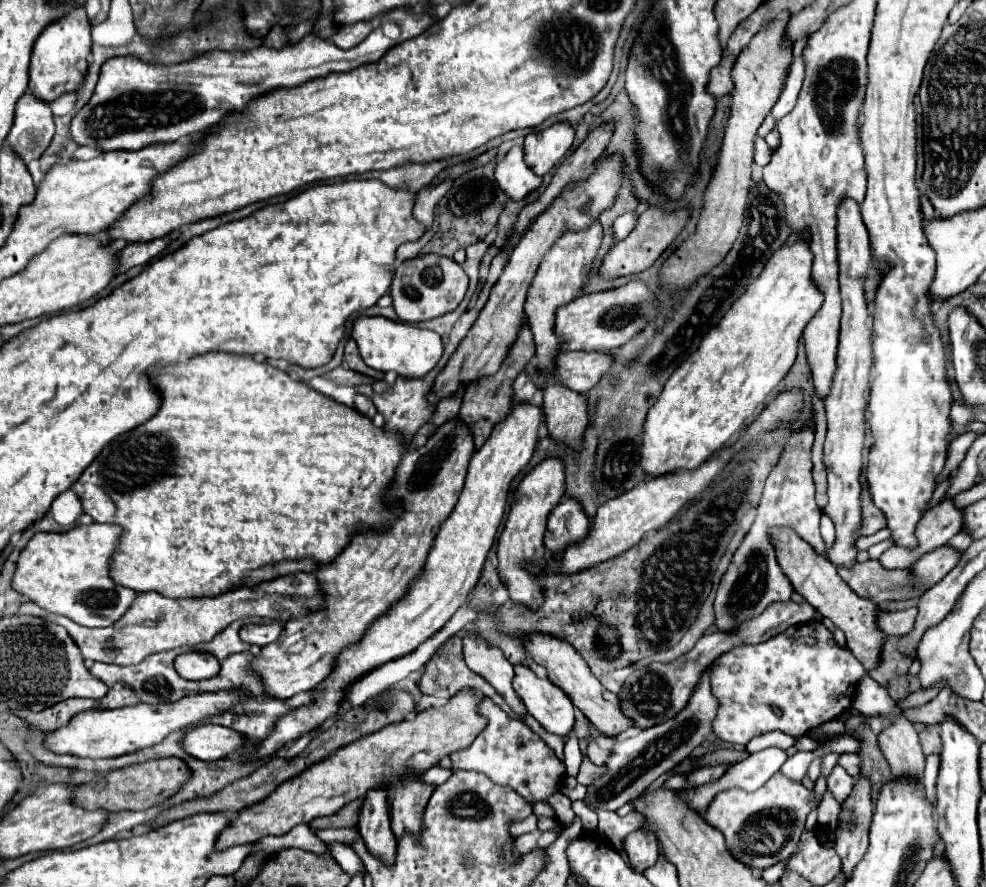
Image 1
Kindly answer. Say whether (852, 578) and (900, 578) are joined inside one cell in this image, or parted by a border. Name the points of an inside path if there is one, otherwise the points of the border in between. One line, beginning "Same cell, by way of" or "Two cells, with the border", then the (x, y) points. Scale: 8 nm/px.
Same cell, by way of (876, 577)

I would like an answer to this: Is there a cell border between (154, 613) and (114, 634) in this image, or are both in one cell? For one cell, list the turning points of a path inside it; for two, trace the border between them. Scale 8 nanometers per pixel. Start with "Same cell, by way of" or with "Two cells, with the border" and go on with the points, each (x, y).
Same cell, by way of (145, 615)

